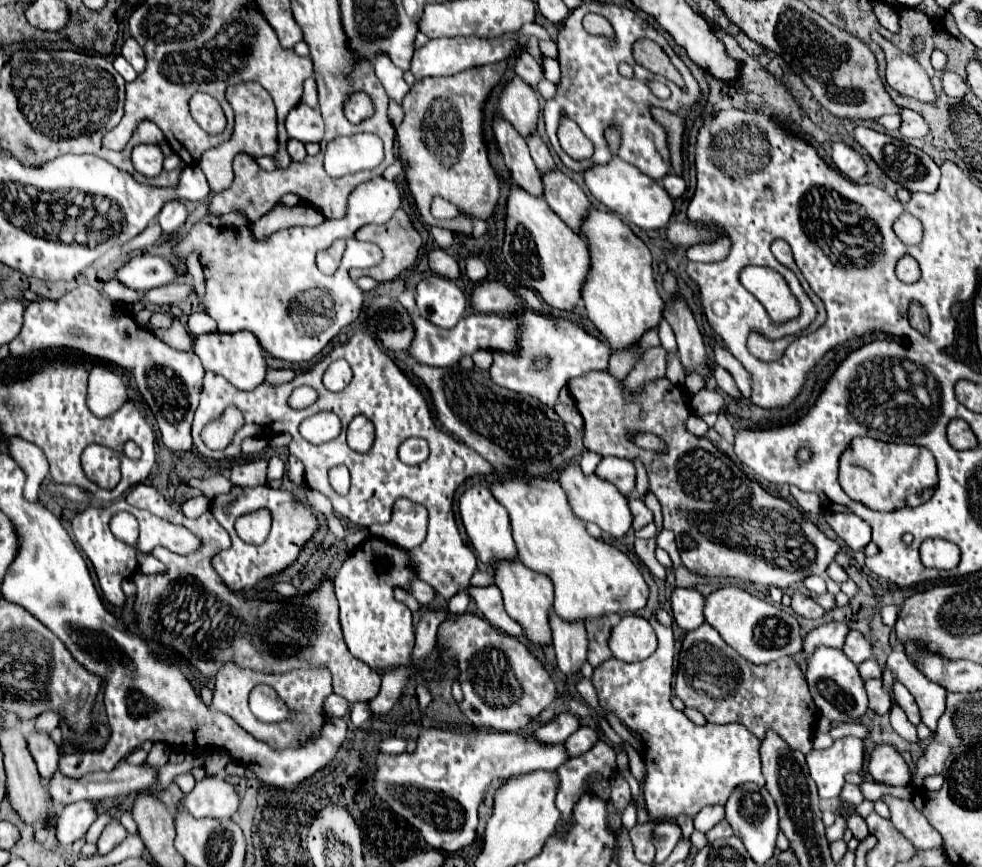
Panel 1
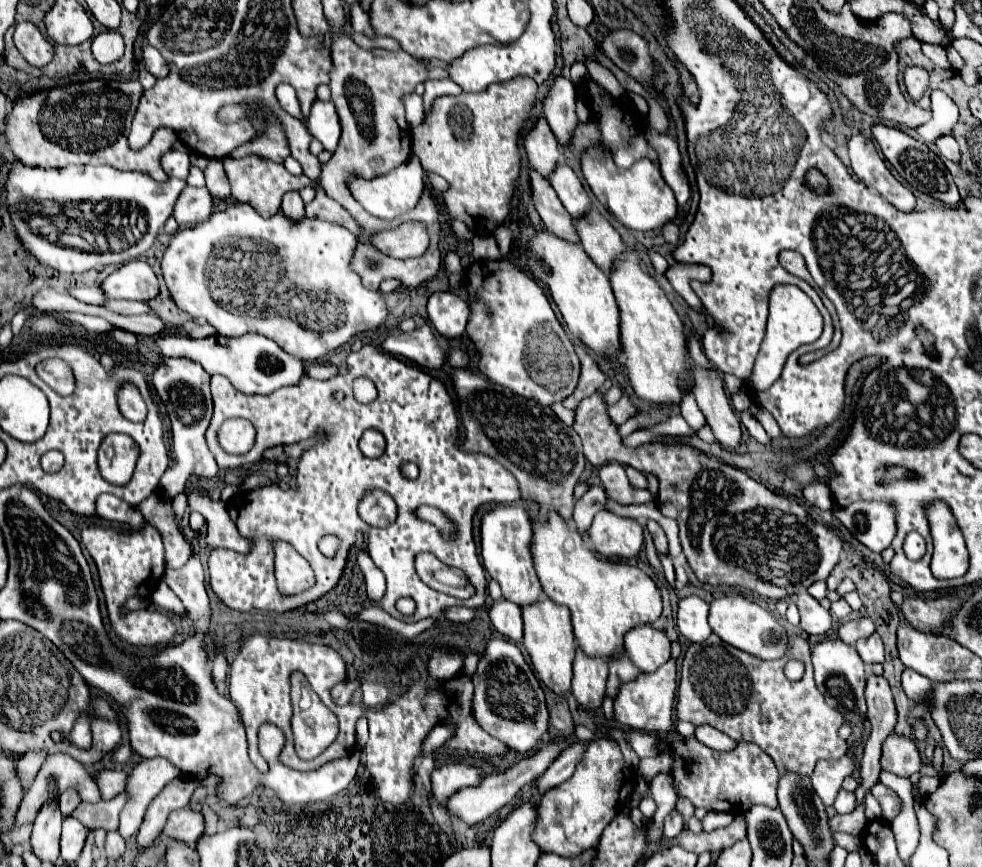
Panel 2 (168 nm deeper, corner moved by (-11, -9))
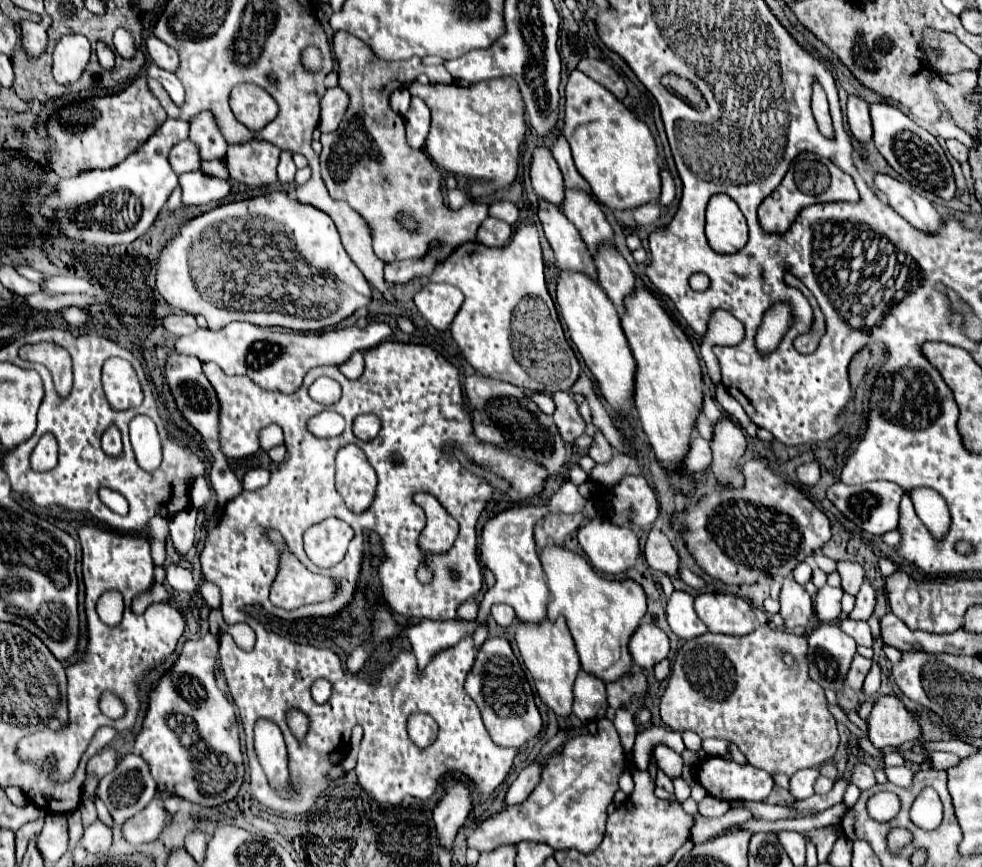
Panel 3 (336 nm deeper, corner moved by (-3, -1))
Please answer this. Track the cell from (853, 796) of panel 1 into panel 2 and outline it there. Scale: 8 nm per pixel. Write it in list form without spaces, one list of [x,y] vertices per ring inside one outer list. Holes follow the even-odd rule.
[[[842,789],[838,793],[838,799],[834,801],[834,807],[836,807],[838,813],[852,813],[856,809],[856,797],[854,797],[854,793]]]

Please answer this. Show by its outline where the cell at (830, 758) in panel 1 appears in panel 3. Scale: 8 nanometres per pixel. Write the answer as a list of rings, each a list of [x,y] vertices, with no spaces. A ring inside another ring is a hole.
[[[802,769],[790,777],[790,795],[794,799],[808,799],[814,795],[814,781],[818,777],[818,769]]]

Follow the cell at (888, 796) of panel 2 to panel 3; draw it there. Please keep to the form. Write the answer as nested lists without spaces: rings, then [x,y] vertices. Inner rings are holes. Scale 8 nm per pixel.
[[[856,763],[852,769],[852,775],[850,775],[850,783],[854,783],[860,789],[870,789],[876,783],[874,771],[864,763]]]

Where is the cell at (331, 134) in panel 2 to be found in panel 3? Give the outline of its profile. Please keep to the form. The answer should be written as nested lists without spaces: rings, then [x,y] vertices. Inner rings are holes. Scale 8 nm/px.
[[[342,87],[326,89],[326,95],[322,97],[322,111],[320,111],[320,125],[318,125],[318,129],[322,133],[334,131],[338,127],[338,123],[342,121],[348,103],[350,103],[350,99],[342,91]]]

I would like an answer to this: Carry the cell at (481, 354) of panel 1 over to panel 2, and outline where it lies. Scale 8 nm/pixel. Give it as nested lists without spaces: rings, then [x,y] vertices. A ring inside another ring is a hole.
[[[498,227],[496,231],[494,231],[494,237],[496,237],[496,243],[498,243],[498,247],[500,247],[500,253],[502,253],[502,259],[506,259],[506,255],[508,255],[508,251],[510,251],[510,245],[512,245],[512,239],[514,239],[514,235],[512,235],[512,231],[508,229],[508,227]]]

